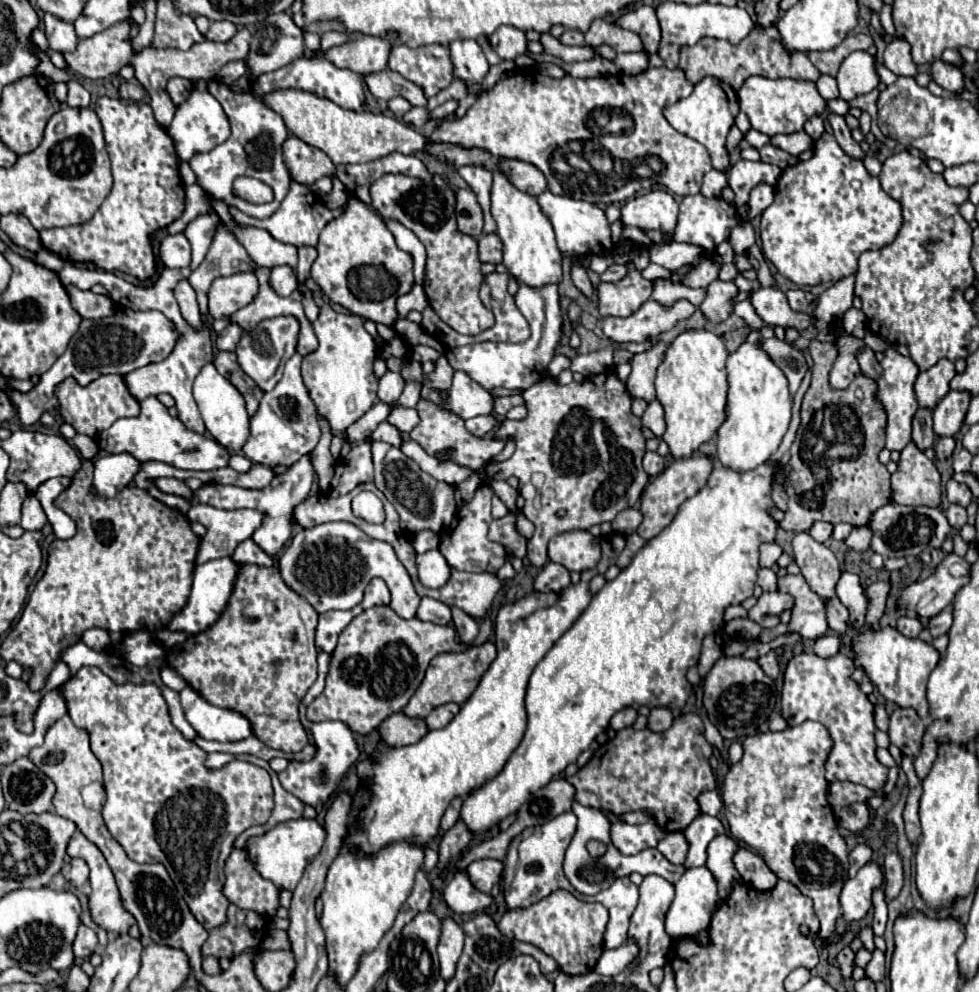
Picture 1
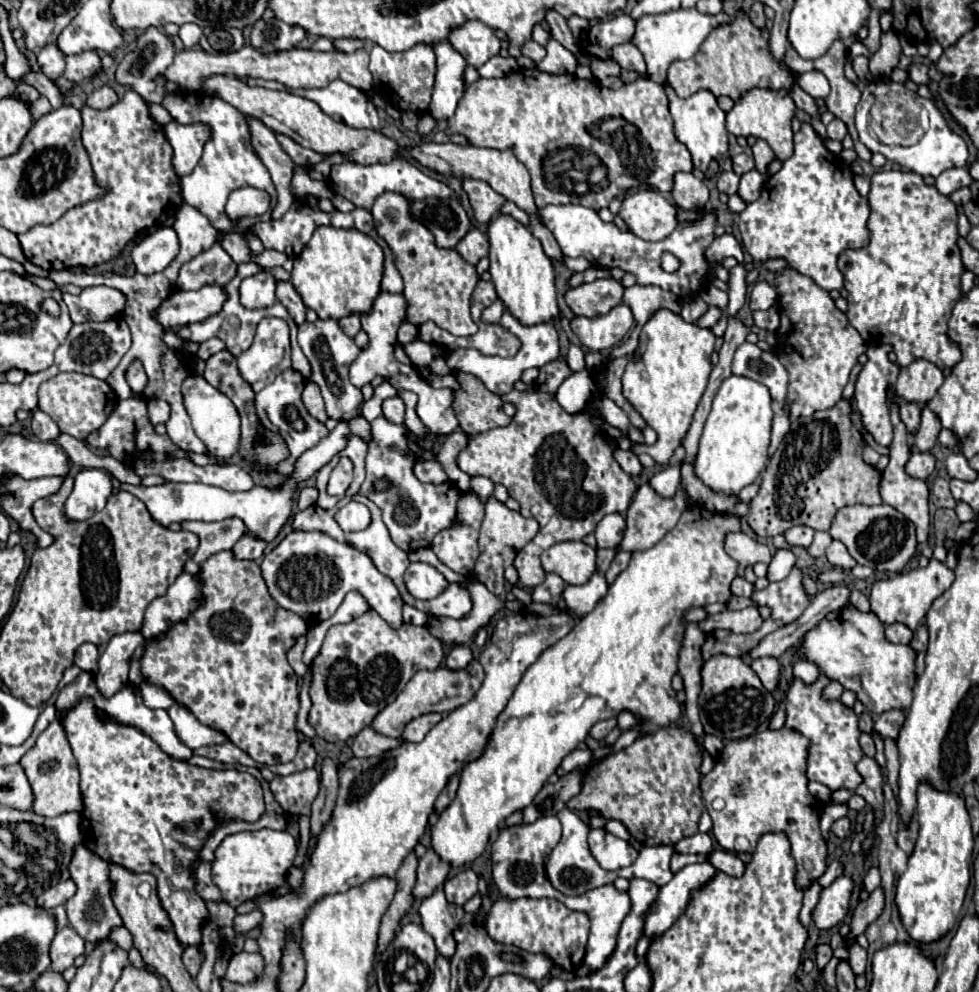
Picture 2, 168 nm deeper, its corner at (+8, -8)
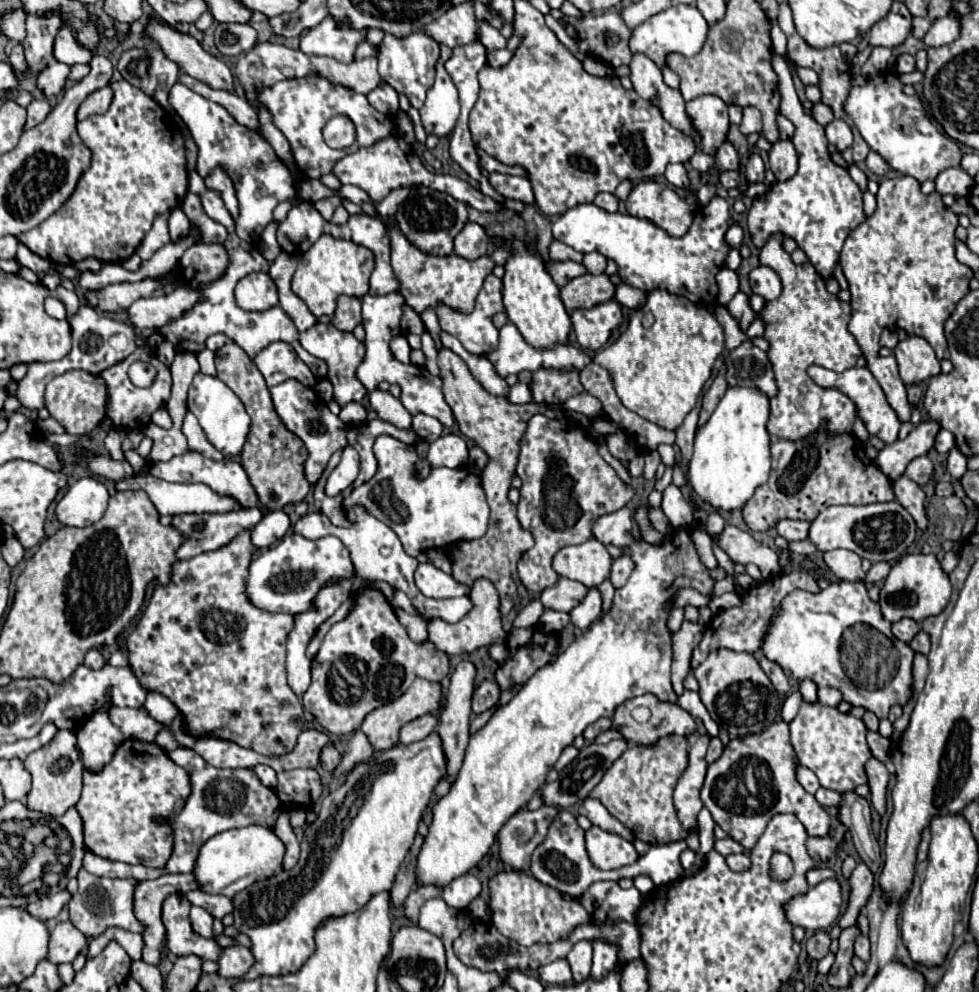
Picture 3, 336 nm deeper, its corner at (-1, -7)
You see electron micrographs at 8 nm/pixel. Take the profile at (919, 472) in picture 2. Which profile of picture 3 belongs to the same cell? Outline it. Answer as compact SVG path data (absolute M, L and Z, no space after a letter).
M919 456L909 462L905 476L911 478L913 482L917 482L919 486L925 486L933 476L933 462L927 456Z

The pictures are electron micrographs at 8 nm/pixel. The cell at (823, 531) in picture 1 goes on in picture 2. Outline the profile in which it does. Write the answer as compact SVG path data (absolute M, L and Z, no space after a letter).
M798 525L798 527L792 527L792 529L784 531L784 539L788 541L790 547L794 547L794 545L808 547L812 543L812 537L814 537L814 531L804 527L804 525Z

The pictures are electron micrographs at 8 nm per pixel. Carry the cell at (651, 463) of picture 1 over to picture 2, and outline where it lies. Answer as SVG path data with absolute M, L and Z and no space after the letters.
M614 449L614 457L616 457L618 465L620 465L628 475L640 475L640 473L642 473L642 465L640 465L638 457L636 457L632 451Z

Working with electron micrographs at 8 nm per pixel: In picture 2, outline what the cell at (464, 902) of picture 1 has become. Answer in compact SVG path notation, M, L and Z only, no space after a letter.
M438 889L434 895L426 897L422 903L420 903L420 927L432 935L436 947L438 947L438 953L442 957L452 957L452 951L454 951L454 939L452 939L452 931L454 927L458 925L456 921L456 909L454 905L450 905L444 897L444 891Z

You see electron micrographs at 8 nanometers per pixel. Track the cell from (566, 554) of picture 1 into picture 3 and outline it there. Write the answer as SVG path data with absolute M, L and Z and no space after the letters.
M591 538L583 544L561 548L553 558L553 570L559 576L577 580L585 586L599 586L609 576L611 562L613 558L607 548Z

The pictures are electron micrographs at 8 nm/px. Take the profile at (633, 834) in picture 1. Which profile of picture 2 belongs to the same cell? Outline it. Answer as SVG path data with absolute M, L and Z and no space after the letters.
M592 829L588 833L588 847L602 869L618 871L632 865L638 857L638 851L628 841L622 841L604 829Z

